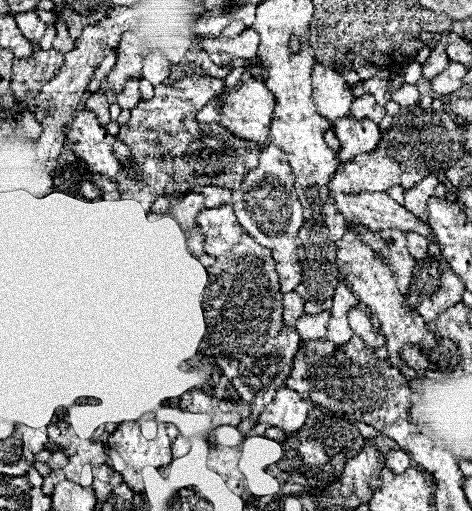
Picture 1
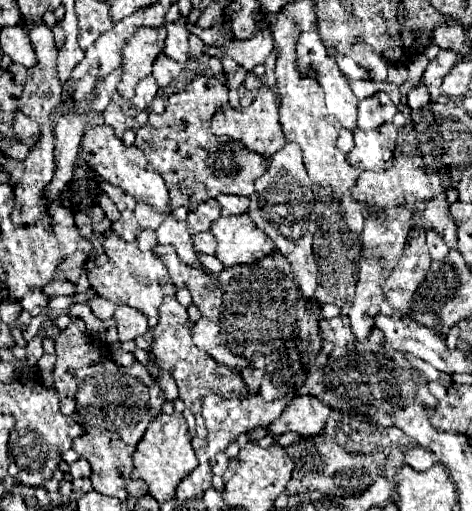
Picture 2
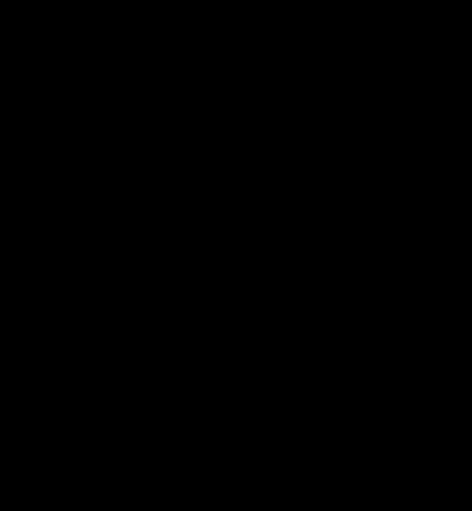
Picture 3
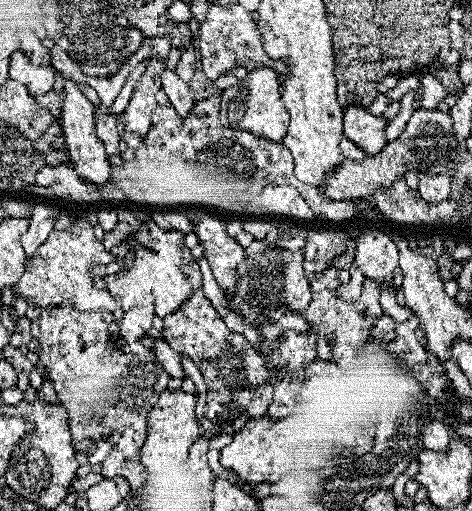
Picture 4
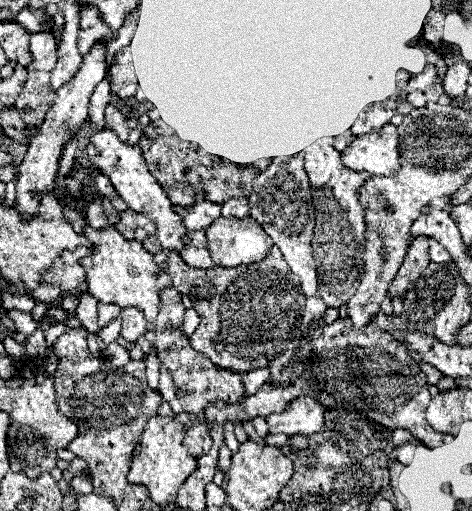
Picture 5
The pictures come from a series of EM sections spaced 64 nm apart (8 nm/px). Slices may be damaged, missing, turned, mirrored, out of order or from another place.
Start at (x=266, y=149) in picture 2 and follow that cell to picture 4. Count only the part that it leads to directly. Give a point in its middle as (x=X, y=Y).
(x=256, y=104)

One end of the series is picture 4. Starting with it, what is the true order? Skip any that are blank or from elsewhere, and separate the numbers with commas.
4, 1, 2, 5

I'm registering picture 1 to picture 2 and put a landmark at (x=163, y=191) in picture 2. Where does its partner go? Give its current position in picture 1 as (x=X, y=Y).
(x=147, y=182)

